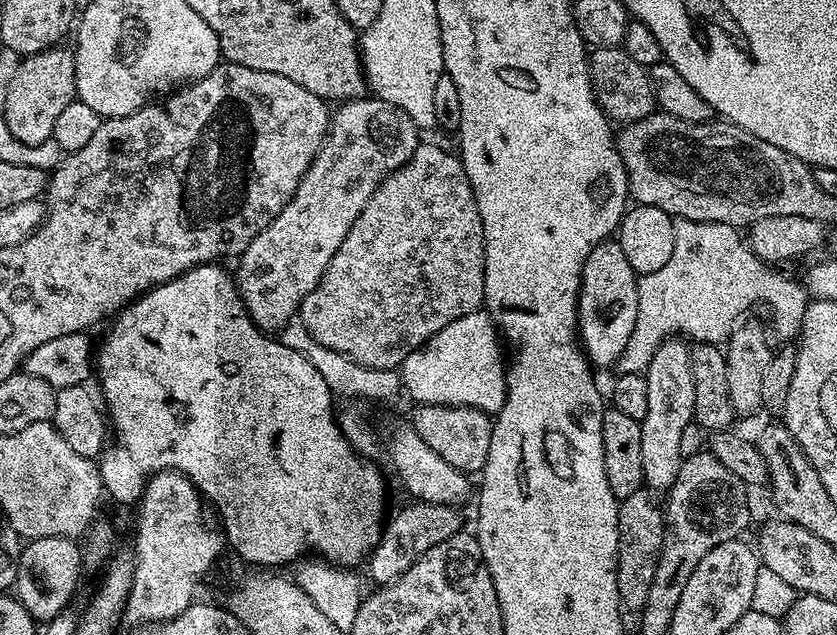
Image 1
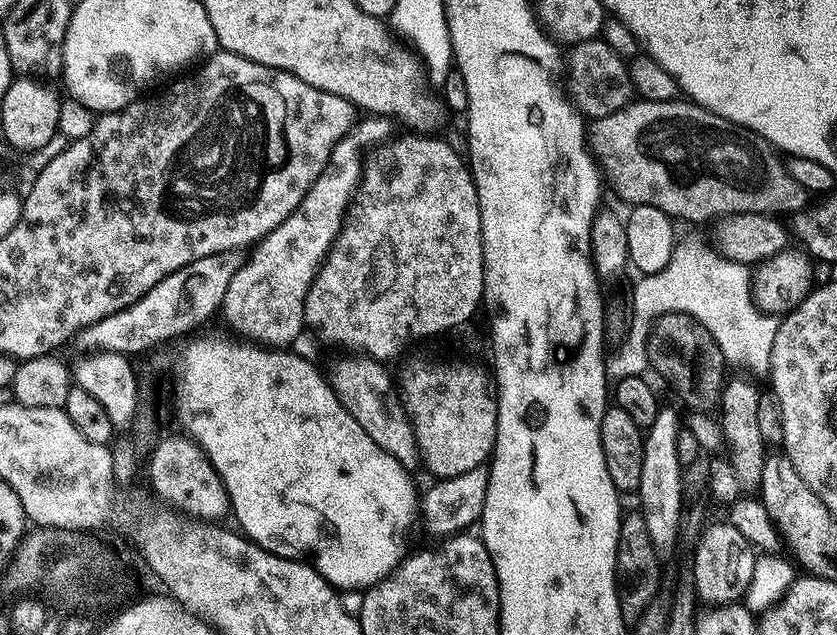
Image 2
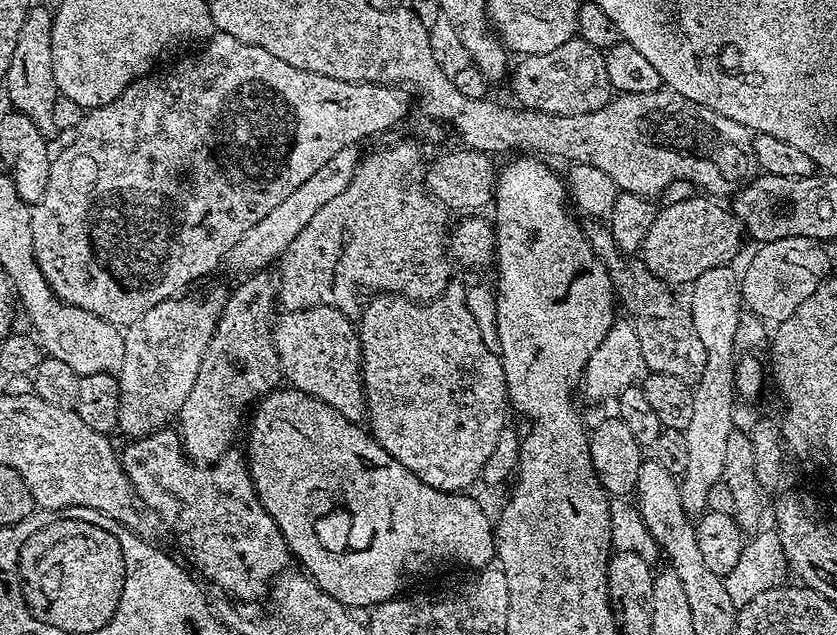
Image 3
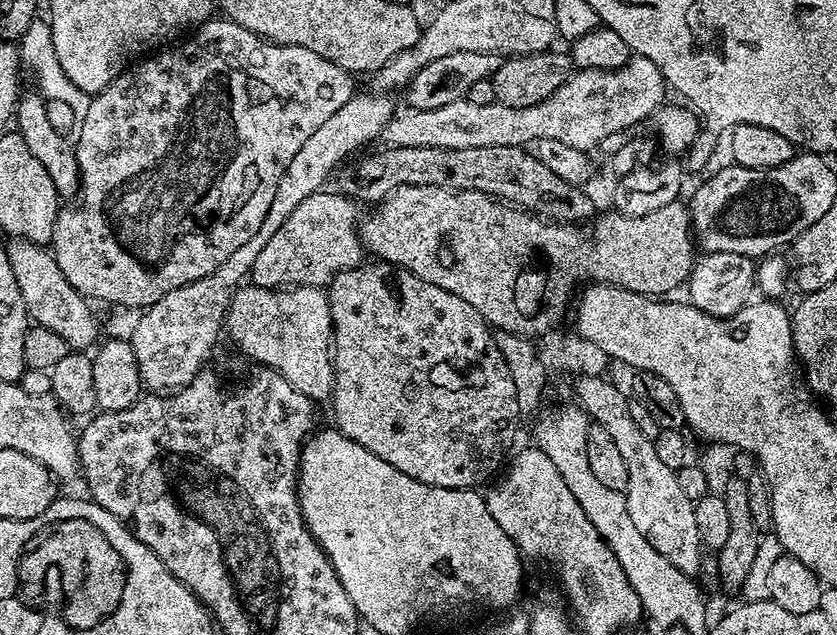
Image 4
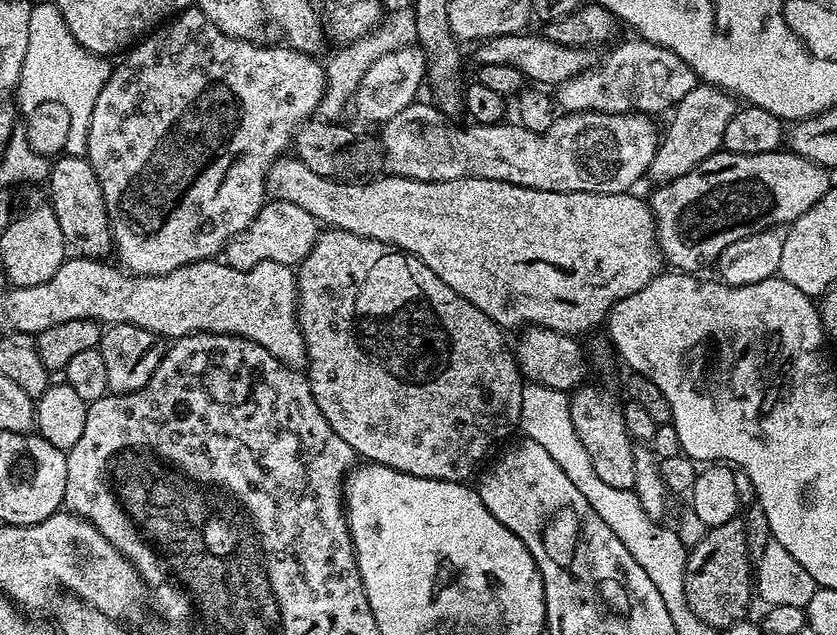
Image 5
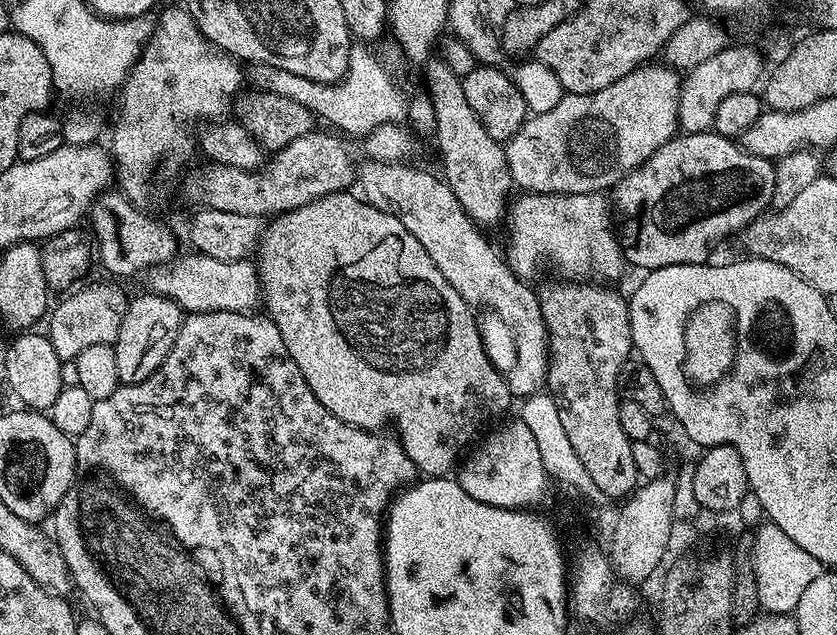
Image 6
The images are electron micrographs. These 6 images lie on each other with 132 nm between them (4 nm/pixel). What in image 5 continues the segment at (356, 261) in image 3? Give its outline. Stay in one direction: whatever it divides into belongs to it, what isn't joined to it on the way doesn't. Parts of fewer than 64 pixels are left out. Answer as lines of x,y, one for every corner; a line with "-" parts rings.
269,199
258,210
258,214
246,230
233,238
222,253
223,259
234,270
250,270
258,262
278,262
289,266
298,266
310,254
316,244
316,238
322,231
321,225
302,206
285,200

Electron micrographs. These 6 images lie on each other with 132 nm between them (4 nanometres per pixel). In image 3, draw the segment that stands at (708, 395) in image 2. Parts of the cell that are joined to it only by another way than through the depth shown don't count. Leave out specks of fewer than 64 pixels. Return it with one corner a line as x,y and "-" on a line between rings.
604,222
585,223
584,236
588,239
594,254
604,263
613,289
618,290
619,299
620,296
624,299
629,312
627,315
634,318
638,342
641,343
643,367
649,373
661,372
687,382
696,382
706,367
707,356
706,347
702,346
702,341
694,330
689,309
676,301
676,296
672,293
675,291
663,280
647,270
635,272
628,265
627,258
620,253
620,244
615,236
617,233
611,227
608,229
606,225

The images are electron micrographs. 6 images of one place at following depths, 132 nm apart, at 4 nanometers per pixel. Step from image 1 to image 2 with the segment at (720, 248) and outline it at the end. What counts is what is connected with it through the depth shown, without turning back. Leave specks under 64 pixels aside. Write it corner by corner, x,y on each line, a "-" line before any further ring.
694,244
690,248
677,247
664,269
641,275
638,280
632,288
628,333
622,340
628,348
614,356
616,364
612,364
612,372
616,372
616,375
613,381
644,376
649,371
648,331
656,319
666,312
682,312
702,322
702,326
710,330
714,342
718,342
718,350
722,350
725,365
729,369
741,368
749,372
744,373
749,377
769,375
770,350
774,346
778,320
775,315
767,315
756,308
752,298
749,265
727,260
714,250
707,252

